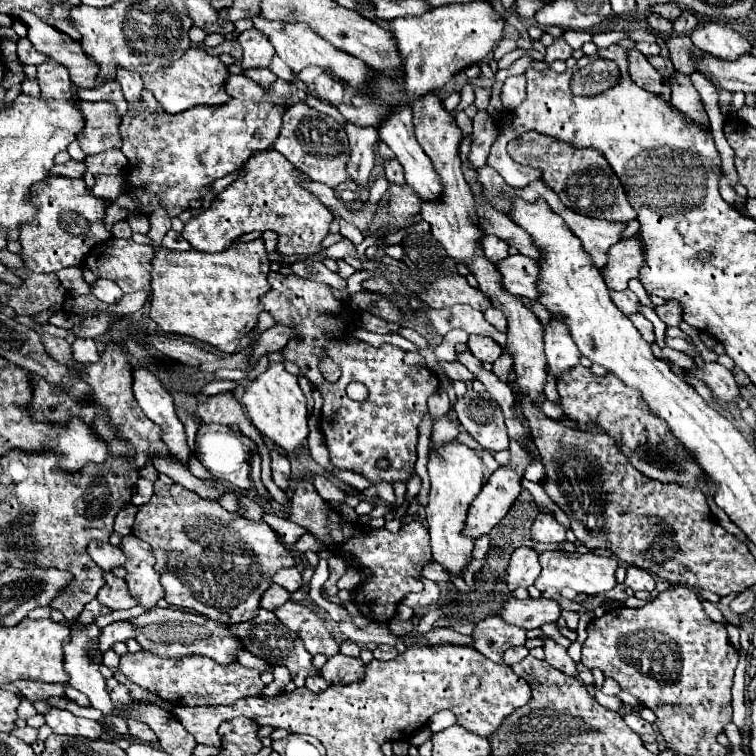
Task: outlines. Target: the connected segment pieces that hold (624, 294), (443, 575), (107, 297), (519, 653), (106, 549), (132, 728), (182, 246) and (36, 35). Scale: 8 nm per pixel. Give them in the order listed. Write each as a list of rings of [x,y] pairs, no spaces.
[[[625,289],[625,291],[609,291],[611,293],[611,301],[623,311],[623,313],[637,313],[639,307],[639,299],[633,291]]]
[[[432,562],[423,567],[422,576],[436,583],[446,582],[449,580],[447,570],[437,562]]]
[[[99,279],[97,285],[95,285],[95,289],[93,289],[93,295],[99,301],[105,301],[105,303],[119,303],[121,297],[123,297],[123,291],[113,281]]]
[[[519,645],[519,647],[507,649],[505,655],[503,655],[503,661],[505,661],[507,665],[515,665],[515,663],[519,663],[521,659],[525,659],[527,655],[529,655],[529,649],[527,649],[525,645]]]
[[[91,541],[87,547],[91,559],[103,569],[103,571],[111,571],[113,567],[121,567],[125,563],[125,555],[119,547],[109,545],[109,543],[99,543],[99,541]]]
[[[125,717],[125,721],[127,721],[127,729],[129,729],[129,735],[131,735],[131,737],[135,737],[135,739],[139,739],[139,741],[143,741],[143,743],[155,743],[155,741],[157,741],[155,733],[151,731],[151,727],[149,727],[147,723],[135,721],[135,719],[131,719],[131,717]]]
[[[169,231],[169,233],[165,235],[163,245],[169,247],[169,249],[177,249],[177,251],[187,251],[187,249],[191,247],[181,235],[177,235],[177,233],[173,233],[173,231]]]
[[[19,11],[15,19],[27,27],[27,39],[39,53],[55,59],[69,69],[71,81],[77,87],[97,87],[95,75],[99,67],[81,51],[79,41],[63,35],[61,31],[43,23],[37,15],[31,15],[29,11]]]

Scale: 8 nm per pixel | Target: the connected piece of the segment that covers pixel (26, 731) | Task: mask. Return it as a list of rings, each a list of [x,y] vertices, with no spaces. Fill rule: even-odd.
[[[15,727],[13,731],[11,731],[15,737],[19,737],[19,739],[23,739],[25,743],[33,743],[35,739],[37,739],[37,729],[33,729],[33,727]]]

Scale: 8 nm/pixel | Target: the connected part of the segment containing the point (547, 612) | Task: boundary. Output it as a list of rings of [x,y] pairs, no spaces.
[[[513,597],[507,601],[507,605],[499,613],[499,617],[503,617],[509,625],[517,625],[517,627],[523,627],[525,631],[529,631],[529,629],[541,627],[543,623],[557,621],[561,617],[561,611],[563,609],[555,599],[529,597],[525,601],[519,601]]]

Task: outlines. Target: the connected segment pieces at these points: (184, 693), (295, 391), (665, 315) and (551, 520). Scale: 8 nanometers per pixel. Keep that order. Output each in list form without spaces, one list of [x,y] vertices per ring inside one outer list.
[[[149,651],[125,653],[119,661],[121,673],[135,685],[157,693],[163,701],[175,705],[231,705],[243,697],[257,697],[265,683],[257,669],[247,669],[239,663],[219,665],[207,657],[183,657],[183,659],[163,659]]]
[[[271,363],[269,369],[253,379],[243,397],[243,405],[251,417],[251,423],[279,449],[283,449],[287,455],[299,457],[303,447],[307,445],[309,427],[307,427],[307,399],[297,383],[297,377],[287,373],[283,363]]]
[[[671,299],[671,301],[665,301],[665,307],[667,307],[667,311],[661,311],[657,315],[661,317],[661,321],[667,327],[677,327],[683,321],[683,305],[675,303],[675,299]]]
[[[539,513],[531,527],[531,537],[541,543],[565,541],[565,533],[567,533],[567,527],[561,525],[551,513]]]

